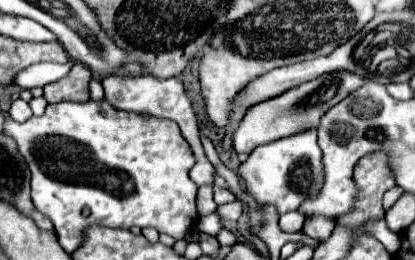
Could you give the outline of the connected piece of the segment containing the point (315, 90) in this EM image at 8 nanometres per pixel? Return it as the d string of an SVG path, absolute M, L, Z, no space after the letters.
M329 72L325 76L319 76L317 80L309 80L305 84L299 84L297 88L291 88L289 92L283 92L281 96L275 96L271 100L265 100L261 104L255 104L247 110L245 118L239 122L239 128L233 138L233 148L237 154L241 152L251 152L253 148L279 140L283 136L291 136L297 132L303 132L307 128L317 128L319 118L333 108L337 102L347 98L351 92L361 88L365 80L353 72Z

